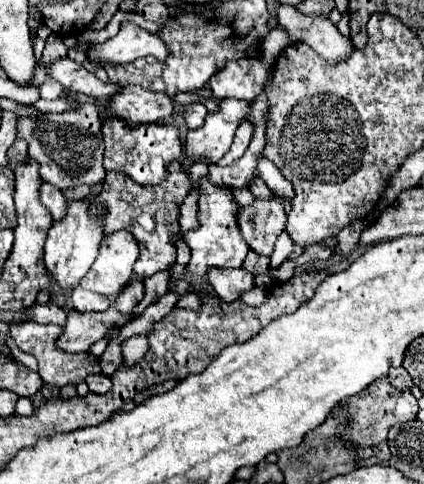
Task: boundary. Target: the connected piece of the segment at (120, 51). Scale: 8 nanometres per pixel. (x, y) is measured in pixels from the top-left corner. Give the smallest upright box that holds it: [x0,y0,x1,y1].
[89,21,169,63]

